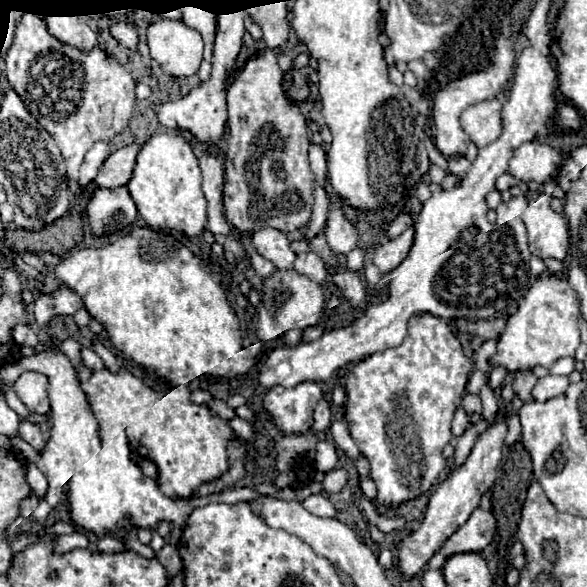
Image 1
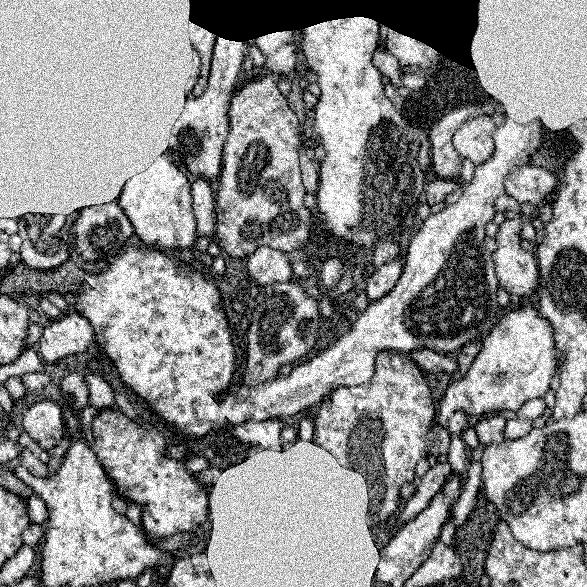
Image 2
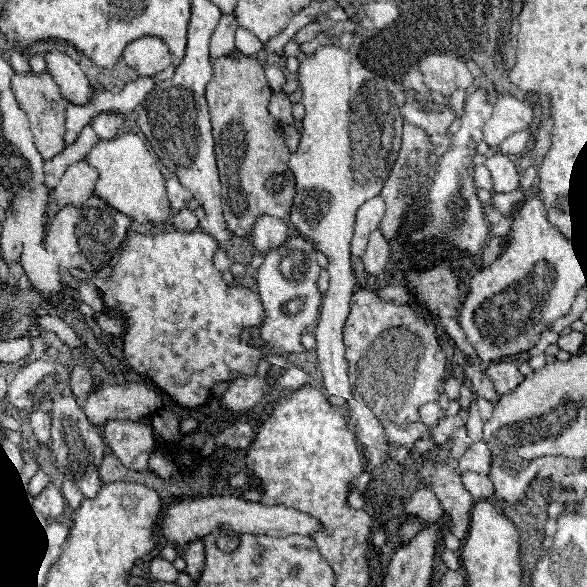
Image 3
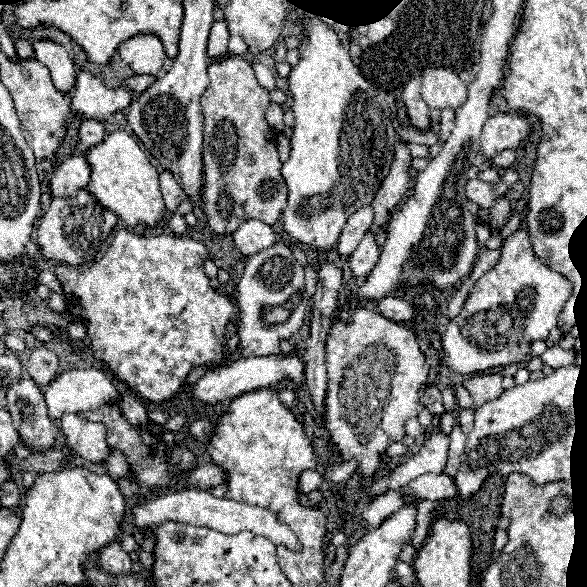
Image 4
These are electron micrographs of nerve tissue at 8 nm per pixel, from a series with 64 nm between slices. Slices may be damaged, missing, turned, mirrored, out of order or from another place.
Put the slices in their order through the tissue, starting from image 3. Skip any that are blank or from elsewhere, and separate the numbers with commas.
3, 4, 2, 1

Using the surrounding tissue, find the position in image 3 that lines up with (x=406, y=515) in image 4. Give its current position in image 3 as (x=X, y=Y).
(x=450, y=513)

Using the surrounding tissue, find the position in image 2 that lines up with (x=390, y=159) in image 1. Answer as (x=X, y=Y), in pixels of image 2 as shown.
(x=386, y=180)

